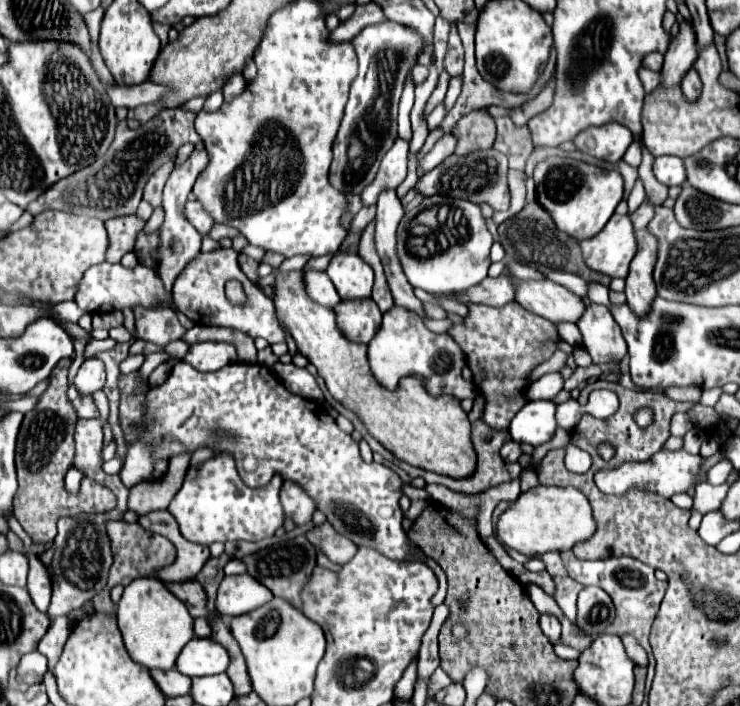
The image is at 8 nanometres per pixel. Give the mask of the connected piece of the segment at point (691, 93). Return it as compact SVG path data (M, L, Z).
M690 68L690 72L686 74L686 78L682 80L682 94L688 102L696 102L702 94L702 82L700 82L700 76L694 68Z

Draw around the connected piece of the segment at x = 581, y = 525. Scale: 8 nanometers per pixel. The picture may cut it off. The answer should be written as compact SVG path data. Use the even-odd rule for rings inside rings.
M536 486L522 492L496 522L496 538L506 546L526 556L538 556L548 550L568 550L576 542L594 534L594 518L586 496L576 488Z

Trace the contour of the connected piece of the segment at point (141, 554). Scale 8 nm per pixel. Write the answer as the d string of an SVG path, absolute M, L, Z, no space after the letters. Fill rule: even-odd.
M108 520L106 532L108 532L108 538L110 538L112 556L114 556L114 564L112 564L110 576L108 576L108 588L112 588L116 584L126 586L140 576L152 576L152 572L156 568L168 566L168 564L174 562L172 544L164 536L142 530L142 526L138 526L138 524L128 524L128 522L122 522L122 520ZM140 568L142 568L142 572L140 572Z

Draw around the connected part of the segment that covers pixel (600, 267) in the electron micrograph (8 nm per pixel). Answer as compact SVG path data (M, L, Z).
M614 214L596 236L582 240L580 248L584 254L584 262L592 270L608 274L610 278L626 278L630 260L636 254L636 240L630 216Z

